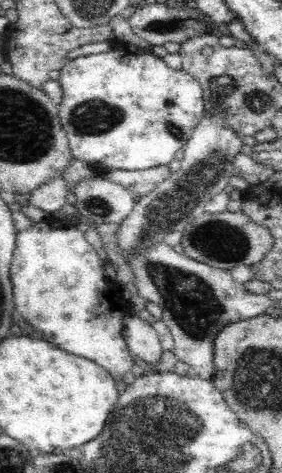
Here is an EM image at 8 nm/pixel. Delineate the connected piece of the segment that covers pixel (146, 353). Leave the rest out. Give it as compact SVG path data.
M133 312L124 316L123 336L131 355L146 363L155 364L164 353L154 327Z

